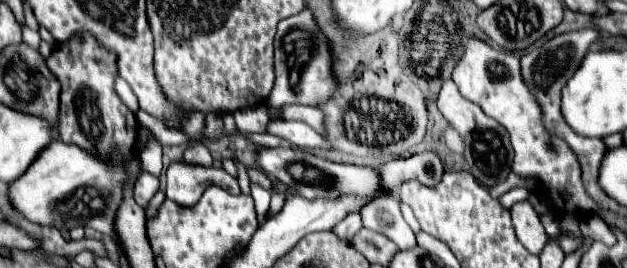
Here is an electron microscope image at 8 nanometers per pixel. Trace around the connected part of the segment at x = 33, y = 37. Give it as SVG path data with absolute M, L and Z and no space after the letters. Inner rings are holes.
M21 25L21 33L23 33L23 41L25 41L29 47L39 49L39 41L41 41L41 37L39 37L37 31L33 31L33 29L27 27L27 25Z

